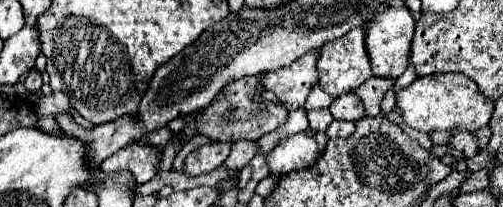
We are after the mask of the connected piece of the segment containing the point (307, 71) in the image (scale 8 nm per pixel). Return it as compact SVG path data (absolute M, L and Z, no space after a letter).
M307 52L287 68L273 70L265 76L263 84L271 90L289 110L301 108L307 100L311 86L317 84L317 56L319 52Z

